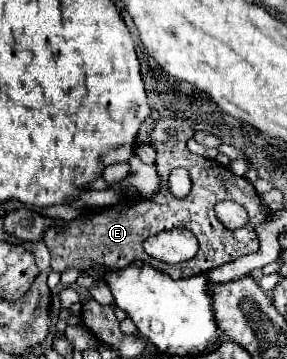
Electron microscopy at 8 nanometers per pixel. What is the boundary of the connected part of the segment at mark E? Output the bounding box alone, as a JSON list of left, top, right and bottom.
[43,120,271,280]

